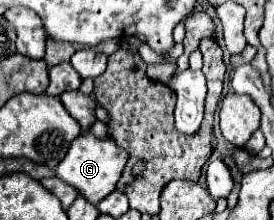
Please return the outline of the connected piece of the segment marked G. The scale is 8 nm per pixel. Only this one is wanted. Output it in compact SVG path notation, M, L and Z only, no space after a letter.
M81 134L71 142L65 158L59 162L57 176L63 182L71 184L87 202L99 204L105 196L109 196L115 190L115 184L121 178L127 160L129 154L123 148L119 148L111 138L95 138L93 134Z

